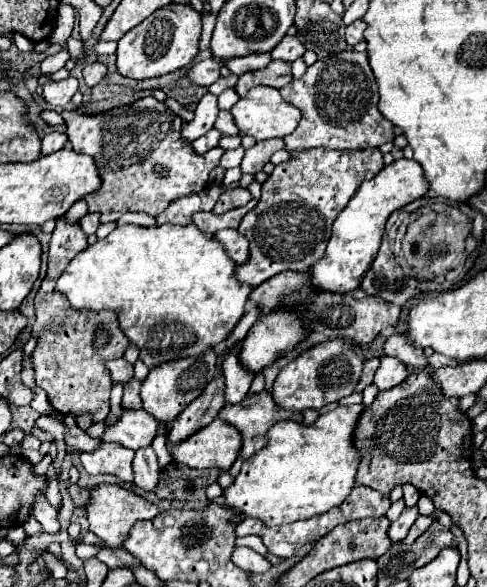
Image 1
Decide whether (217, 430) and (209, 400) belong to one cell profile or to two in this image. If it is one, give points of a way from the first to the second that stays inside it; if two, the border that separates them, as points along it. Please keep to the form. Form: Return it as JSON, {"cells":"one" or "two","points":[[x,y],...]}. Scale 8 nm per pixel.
{"cells":"two","points":[[170,448],[177,442],[193,435],[198,429],[209,425],[217,418]]}

